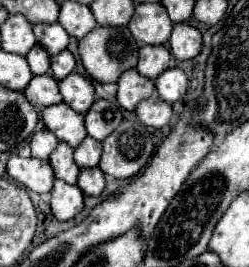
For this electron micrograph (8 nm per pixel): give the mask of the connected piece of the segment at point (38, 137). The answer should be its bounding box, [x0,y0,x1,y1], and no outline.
[31,129,59,159]

